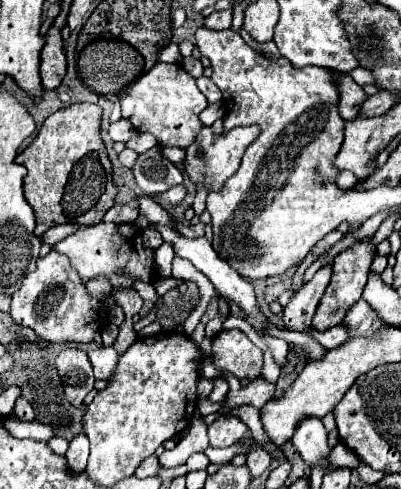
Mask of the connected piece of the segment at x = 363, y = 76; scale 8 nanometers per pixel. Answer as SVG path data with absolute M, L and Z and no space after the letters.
M357 66L357 68L351 72L351 78L353 78L359 86L363 86L363 84L375 84L371 72L365 70L365 68L361 68L361 66Z

